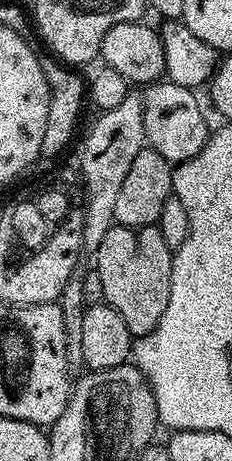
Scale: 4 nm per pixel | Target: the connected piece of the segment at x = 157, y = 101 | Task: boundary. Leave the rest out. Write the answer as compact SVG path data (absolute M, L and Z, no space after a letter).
M157 82L143 89L144 139L147 147L162 154L162 158L166 158L173 165L194 158L194 154L198 154L208 141L210 127L204 121L204 112L200 109L196 96L193 89L171 82Z

